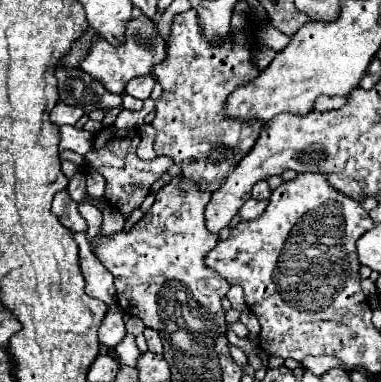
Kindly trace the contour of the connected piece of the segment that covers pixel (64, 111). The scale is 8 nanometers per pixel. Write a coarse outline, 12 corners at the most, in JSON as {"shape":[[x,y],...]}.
{"shape":[[61,102],[51,110],[51,122],[73,126],[81,116],[81,108]]}

